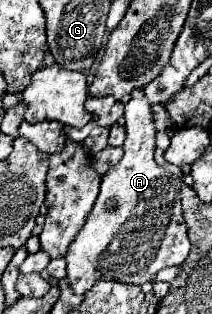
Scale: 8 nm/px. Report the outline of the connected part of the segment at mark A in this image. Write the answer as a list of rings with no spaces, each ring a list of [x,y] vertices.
[[[135,88],[131,92],[131,100],[125,104],[125,130],[127,138],[123,144],[123,158],[103,176],[99,198],[81,228],[81,234],[73,240],[73,246],[67,250],[67,280],[73,286],[73,292],[85,294],[97,280],[117,280],[129,284],[145,284],[159,270],[169,266],[179,266],[185,262],[191,242],[187,238],[185,220],[181,214],[181,178],[169,174],[155,162],[155,120],[153,120],[153,104],[145,100],[143,88]]]

